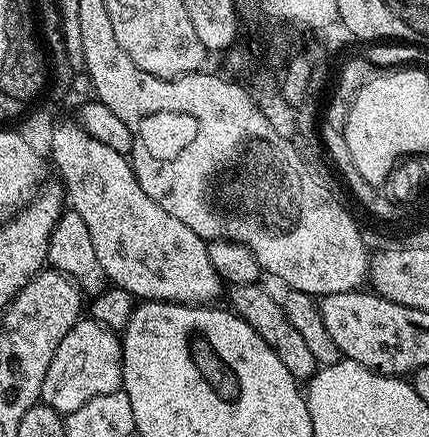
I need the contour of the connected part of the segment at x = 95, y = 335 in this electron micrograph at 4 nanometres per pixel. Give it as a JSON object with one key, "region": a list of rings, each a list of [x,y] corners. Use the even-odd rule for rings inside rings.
{"region":[[[78,319],[71,331],[63,335],[59,347],[55,347],[55,355],[51,355],[51,367],[47,367],[41,388],[41,401],[64,415],[83,407],[83,403],[95,399],[95,395],[107,395],[119,388],[122,388],[121,337],[98,321]]]}

